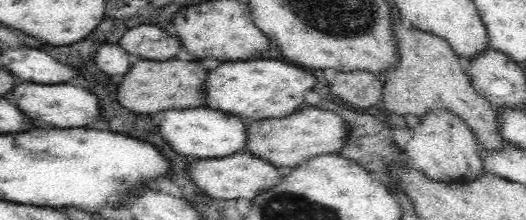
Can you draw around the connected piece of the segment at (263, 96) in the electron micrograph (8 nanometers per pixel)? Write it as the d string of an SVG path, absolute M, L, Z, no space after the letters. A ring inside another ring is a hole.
M268 59L268 61L228 61L212 71L204 83L207 108L226 112L247 121L260 118L280 118L300 111L305 103L306 91L316 87L314 75L298 67Z

